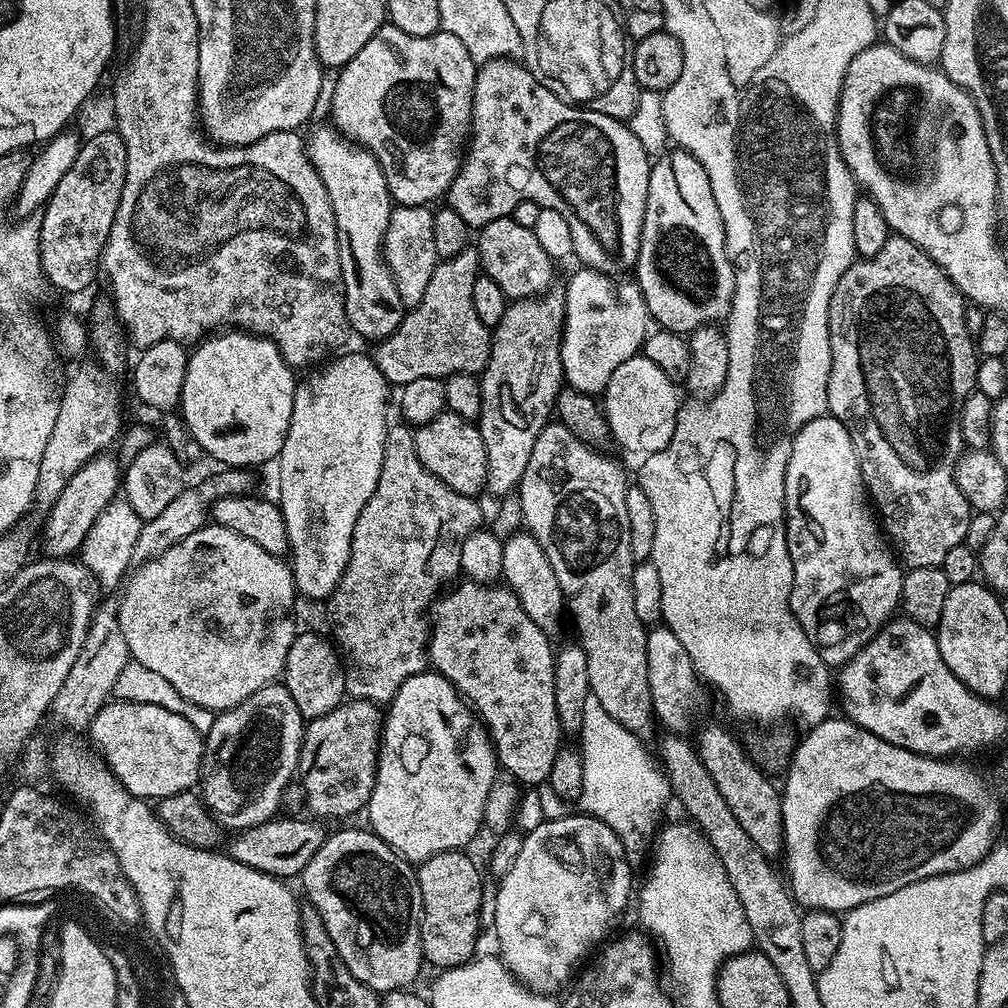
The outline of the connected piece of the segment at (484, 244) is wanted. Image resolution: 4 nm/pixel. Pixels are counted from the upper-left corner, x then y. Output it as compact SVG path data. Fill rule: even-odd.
M503 216L490 222L485 228L479 229L474 244L480 253L480 266L483 275L494 278L498 286L502 286L502 294L506 294L509 301L529 300L532 296L541 296L549 291L552 284L552 267L554 261L542 250L538 238L531 228L518 226L511 216Z

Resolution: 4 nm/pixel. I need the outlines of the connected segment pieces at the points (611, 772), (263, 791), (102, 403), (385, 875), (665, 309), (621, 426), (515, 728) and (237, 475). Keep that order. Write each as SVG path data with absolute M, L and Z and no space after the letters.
M593 696L586 698L586 710L582 718L578 747L584 759L579 807L584 807L581 809L587 815L592 816L595 820L600 820L606 826L610 826L610 830L614 830L614 834L622 842L629 864L639 866L643 860L645 863L650 852L650 845L658 831L656 819L659 818L664 803L670 800L668 778L664 775L661 765L654 759L653 753L651 756L644 749L647 748L645 741L630 734L630 730L626 730L626 726L614 722L614 718L610 718L610 714L606 714L606 710L602 710L602 702L598 702L598 698Z
M273 682L268 684L262 690L258 690L254 694L250 694L250 698L246 698L238 706L227 708L225 712L219 713L213 722L213 729L210 730L204 741L204 762L200 769L200 779L198 781L198 792L202 797L204 804L208 807L209 812L216 817L216 820L225 829L243 830L253 828L259 824L264 824L268 820L273 819L277 815L276 812L280 808L280 799L284 796L284 791L288 788L288 783L293 783L294 777L298 772L300 762L300 747L302 746L302 738L304 737L304 725L306 723L305 716L300 713L298 706L294 706L294 698L290 698L290 690L285 688L283 683Z
M100 308L93 314L92 320L88 324L88 339L90 341L91 351L96 351L96 356L100 359L100 364L104 368L80 368L68 380L64 392L59 393L58 407L56 417L54 418L54 430L50 430L50 438L46 442L46 450L42 450L42 462L38 466L38 482L36 483L37 505L41 504L44 510L51 508L52 503L62 494L66 482L90 458L107 453L112 443L119 441L122 436L122 427L120 428L120 388L115 384L115 376L110 372L120 372L124 368L124 348L126 337L115 317L113 311L109 308Z
M344 828L333 836L332 833L325 835L322 846L304 867L304 892L308 895L307 903L322 914L326 934L330 934L350 974L377 994L399 992L412 986L424 960L420 937L422 890L418 886L416 868L382 842L375 832L364 828Z
M683 150L665 151L656 161L648 174L648 197L634 279L640 286L640 293L644 295L649 317L655 323L657 320L661 329L691 334L699 328L727 321L732 313L736 269L728 260L728 251L724 245L724 223L718 214L718 206L710 190L710 178L702 162Z
M642 354L622 362L602 393L602 409L613 440L615 438L624 449L637 456L665 449L677 426L680 401L676 388L675 381Z
M469 579L463 583L449 587L430 609L428 664L455 686L464 703L487 728L503 771L505 768L516 780L547 781L550 766L554 766L554 754L562 747L558 710L554 710L553 641L534 626L511 588L476 584Z
M224 466L219 470L221 472L206 477L201 484L196 484L193 488L192 485L185 486L178 494L178 498L174 498L174 502L170 502L170 506L166 506L166 510L162 510L162 514L158 514L158 518L150 518L141 523L138 542L134 542L133 561L147 562L156 556L161 556L182 538L205 527L210 520L211 506L218 498L247 496L253 491L251 476L253 473L249 469Z

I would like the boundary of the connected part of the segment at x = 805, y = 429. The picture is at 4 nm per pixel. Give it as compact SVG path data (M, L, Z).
M831 414L806 422L792 439L784 475L784 529L788 535L788 553L792 563L792 589L788 599L792 613L798 618L802 630L812 637L812 644L822 662L829 666L843 666L893 619L895 612L892 611L900 608L904 572L866 499L854 442L850 442L846 426L842 426L842 422Z

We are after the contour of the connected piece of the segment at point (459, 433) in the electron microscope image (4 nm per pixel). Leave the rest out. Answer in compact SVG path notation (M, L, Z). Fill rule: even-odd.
M445 410L442 414L438 414L438 418L419 425L413 431L412 441L422 466L426 466L430 474L446 482L450 490L476 498L481 495L480 491L483 493L487 489L486 442L482 442L482 434L473 421Z

